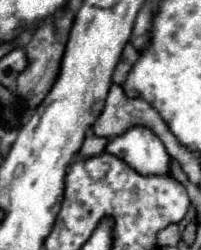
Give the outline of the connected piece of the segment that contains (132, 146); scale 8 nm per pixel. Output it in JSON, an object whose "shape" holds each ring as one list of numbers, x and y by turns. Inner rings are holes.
{"shape":[[134,126,132,130,110,138,106,150,142,176,170,174,170,156,164,150,164,144,156,134,148,134,144,126]]}

